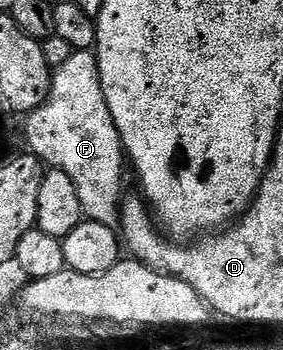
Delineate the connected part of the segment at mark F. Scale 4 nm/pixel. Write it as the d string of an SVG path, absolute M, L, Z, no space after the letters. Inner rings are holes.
M74 50L71 54L71 58L67 58L67 62L63 62L63 66L59 66L52 73L49 81L49 92L46 94L44 100L41 101L40 106L38 106L34 112L28 113L28 115L24 117L24 120L25 140L29 143L28 151L36 156L37 159L41 161L42 165L63 170L63 174L67 174L67 178L71 178L71 182L75 182L75 190L79 193L79 202L81 203L81 211L84 219L101 222L103 226L113 228L121 219L121 202L123 199L123 191L121 192L121 160L123 164L123 149L121 147L121 135L117 133L117 127L111 118L111 110L107 106L107 98L101 89L96 55L94 55L92 51L79 52Z

